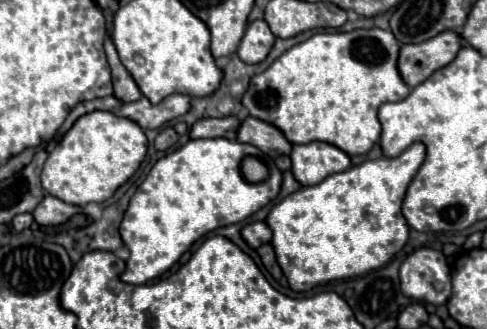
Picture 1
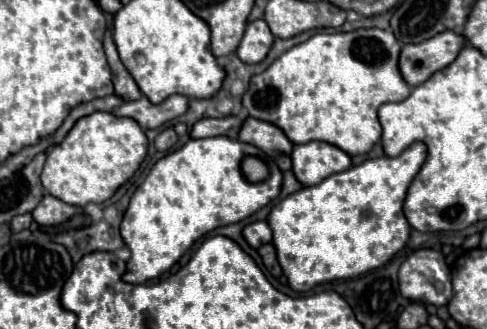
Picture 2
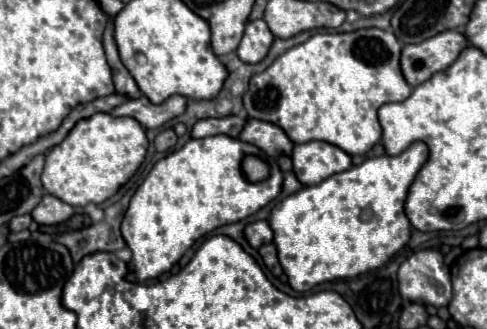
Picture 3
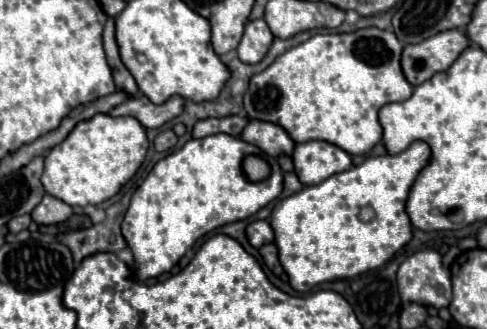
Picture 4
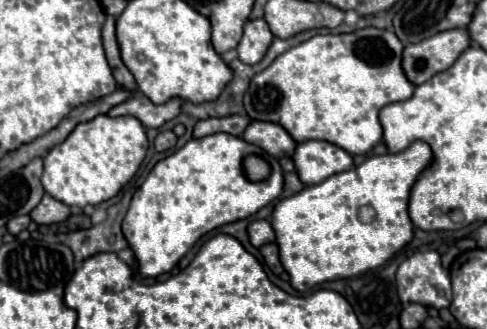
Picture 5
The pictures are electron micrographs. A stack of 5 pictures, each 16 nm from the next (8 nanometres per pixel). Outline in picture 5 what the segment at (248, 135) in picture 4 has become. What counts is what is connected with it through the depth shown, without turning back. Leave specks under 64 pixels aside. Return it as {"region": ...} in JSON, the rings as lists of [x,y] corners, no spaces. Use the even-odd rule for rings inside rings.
{"region":[[[252,120],[246,126],[242,138],[250,144],[260,146],[266,154],[270,154],[274,158],[292,156],[294,148],[296,148],[296,142],[288,136],[288,132],[280,124],[274,124],[274,122]]]}

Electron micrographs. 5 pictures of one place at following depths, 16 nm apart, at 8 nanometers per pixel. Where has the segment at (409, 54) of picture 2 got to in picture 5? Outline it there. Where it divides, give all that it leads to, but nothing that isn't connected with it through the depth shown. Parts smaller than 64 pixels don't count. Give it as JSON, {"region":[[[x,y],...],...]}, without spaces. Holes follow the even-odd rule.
{"region":[[[460,28],[438,32],[418,44],[408,44],[402,54],[404,74],[414,86],[418,86],[434,74],[448,70],[468,46],[468,32]]]}

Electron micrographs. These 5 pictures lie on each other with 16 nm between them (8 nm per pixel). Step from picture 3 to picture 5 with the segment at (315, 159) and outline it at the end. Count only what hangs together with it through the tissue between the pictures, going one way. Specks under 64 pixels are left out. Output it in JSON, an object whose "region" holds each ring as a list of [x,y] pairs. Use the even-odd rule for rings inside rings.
{"region":[[[308,140],[296,146],[294,166],[302,184],[320,184],[320,180],[352,168],[352,156],[330,142]]]}

